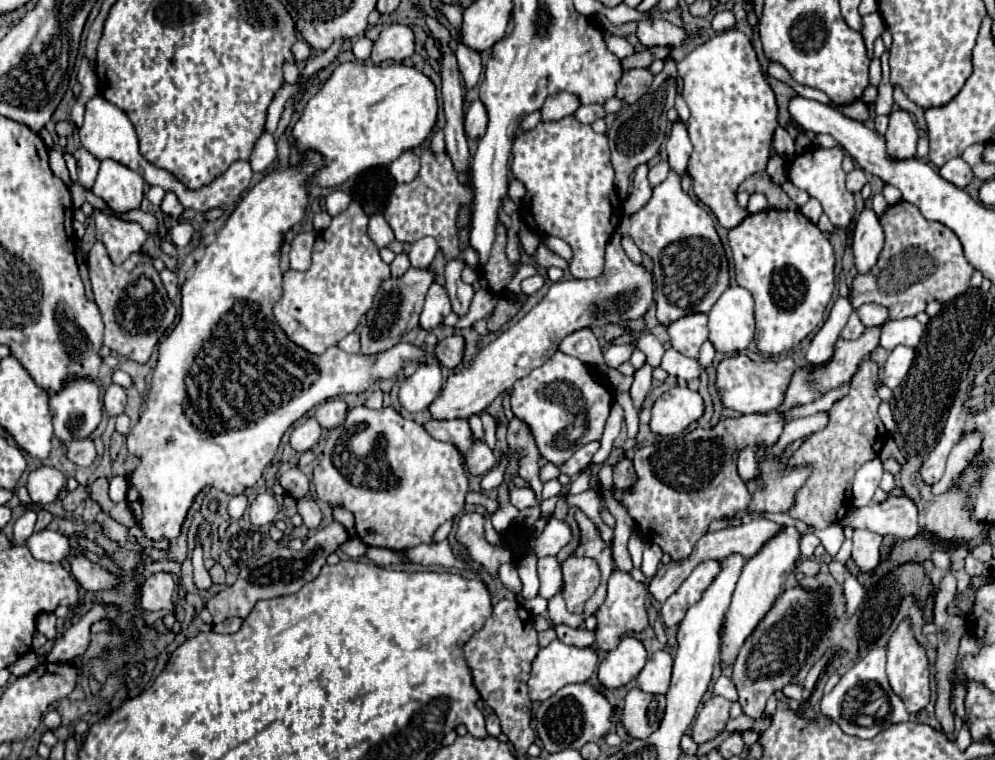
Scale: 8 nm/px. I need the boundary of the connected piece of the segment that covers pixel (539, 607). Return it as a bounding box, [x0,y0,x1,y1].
[514,592,548,616]

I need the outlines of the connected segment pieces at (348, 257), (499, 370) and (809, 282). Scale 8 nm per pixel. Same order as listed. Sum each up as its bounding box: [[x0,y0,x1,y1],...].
[[274,202,390,354],[430,234,652,420],[728,210,834,354]]

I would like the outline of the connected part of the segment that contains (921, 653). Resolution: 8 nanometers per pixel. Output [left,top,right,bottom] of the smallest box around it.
[886,616,930,712]

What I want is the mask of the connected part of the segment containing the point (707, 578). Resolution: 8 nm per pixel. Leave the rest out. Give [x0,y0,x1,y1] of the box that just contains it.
[660,560,722,626]

